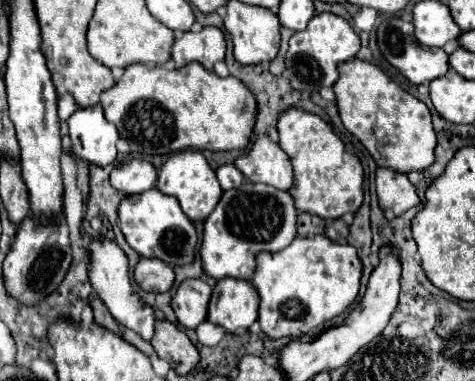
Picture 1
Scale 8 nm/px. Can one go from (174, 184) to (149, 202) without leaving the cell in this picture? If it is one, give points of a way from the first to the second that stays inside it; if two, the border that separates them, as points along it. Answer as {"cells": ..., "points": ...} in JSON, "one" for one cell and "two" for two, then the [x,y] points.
{"cells":"two","points":[[157,188],[162,193],[176,197],[180,202],[182,211],[188,216],[188,219],[194,222]]}

